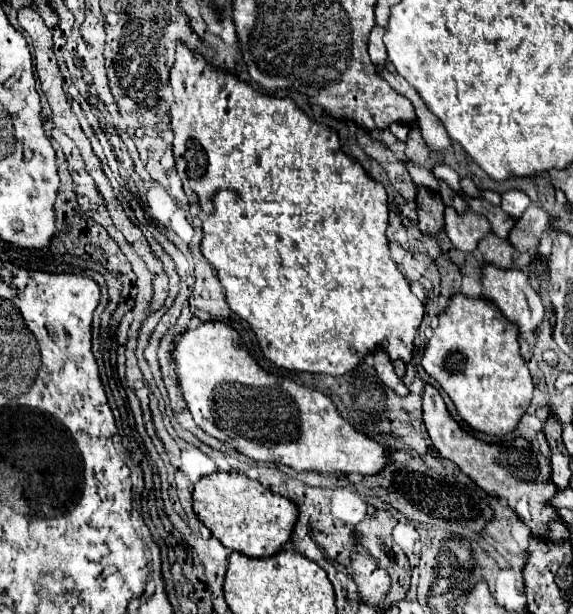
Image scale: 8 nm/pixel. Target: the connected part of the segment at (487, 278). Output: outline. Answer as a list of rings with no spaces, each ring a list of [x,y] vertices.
[[[484,265],[484,277],[482,277],[482,293],[484,299],[492,301],[500,313],[518,327],[518,337],[524,339],[532,349],[536,347],[536,329],[542,321],[544,307],[538,297],[538,293],[530,285],[530,277],[524,271],[504,271],[496,269],[494,265]]]

